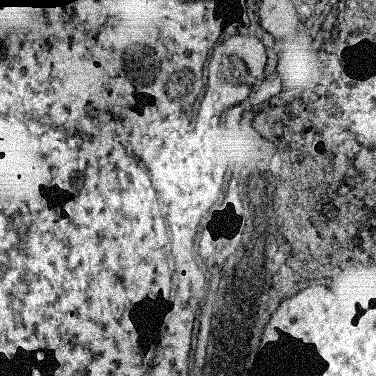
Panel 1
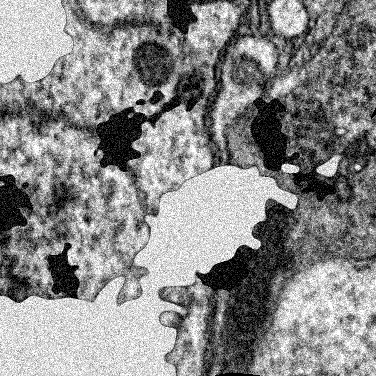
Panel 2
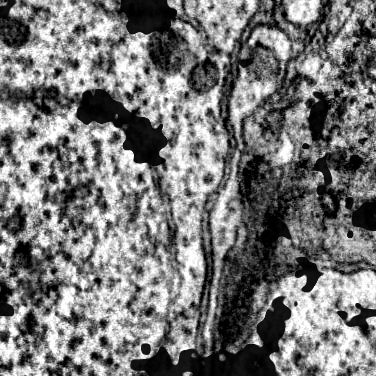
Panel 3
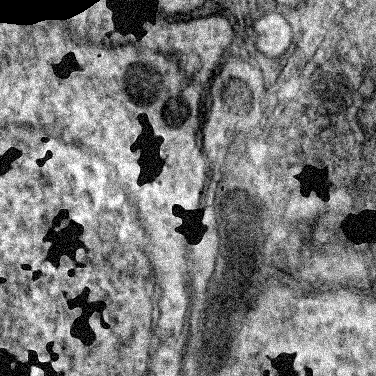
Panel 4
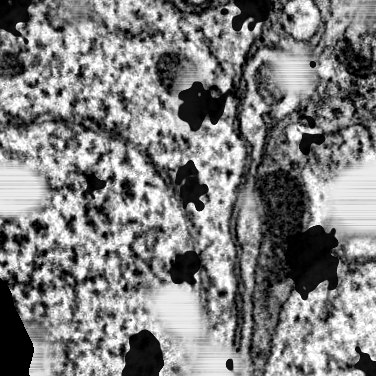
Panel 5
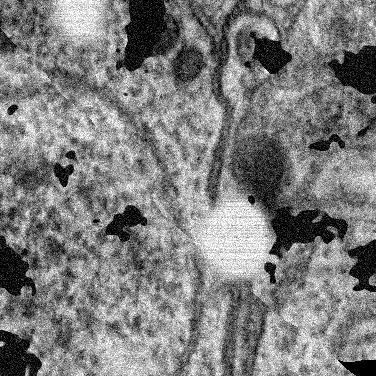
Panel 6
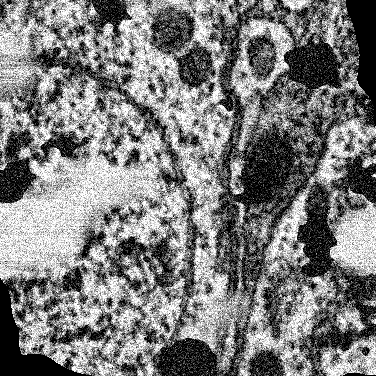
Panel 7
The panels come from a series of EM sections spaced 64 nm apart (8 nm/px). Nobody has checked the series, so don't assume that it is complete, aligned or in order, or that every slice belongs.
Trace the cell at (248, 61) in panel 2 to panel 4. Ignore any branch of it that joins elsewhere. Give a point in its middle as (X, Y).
(238, 94)

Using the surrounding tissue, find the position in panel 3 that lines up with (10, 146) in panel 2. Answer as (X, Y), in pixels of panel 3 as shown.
(24, 133)

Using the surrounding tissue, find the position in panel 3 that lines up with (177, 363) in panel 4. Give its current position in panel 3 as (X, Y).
(197, 331)

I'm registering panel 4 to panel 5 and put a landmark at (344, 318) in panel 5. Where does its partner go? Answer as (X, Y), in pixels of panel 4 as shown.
(296, 339)

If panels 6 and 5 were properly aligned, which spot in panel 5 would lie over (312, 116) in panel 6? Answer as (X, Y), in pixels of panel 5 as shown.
(333, 151)

